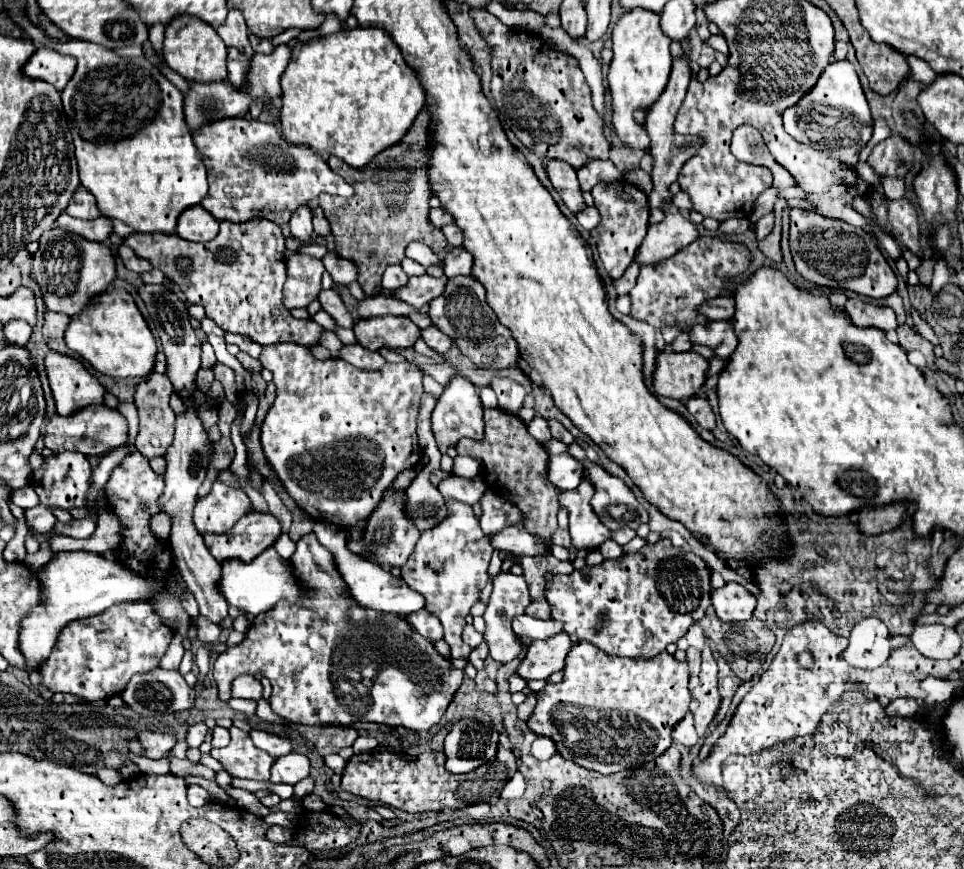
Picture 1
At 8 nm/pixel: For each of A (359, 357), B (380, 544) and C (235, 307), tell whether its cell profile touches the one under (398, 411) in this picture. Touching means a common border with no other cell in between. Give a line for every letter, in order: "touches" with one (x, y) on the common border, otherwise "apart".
A: touches (359, 368)
B: touches (374, 508)
C: touches (288, 341)

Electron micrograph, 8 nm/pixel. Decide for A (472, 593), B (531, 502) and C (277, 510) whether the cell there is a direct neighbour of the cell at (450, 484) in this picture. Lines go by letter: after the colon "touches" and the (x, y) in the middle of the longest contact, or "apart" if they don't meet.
A: touches (458, 501)
B: touches (484, 480)
C: apart

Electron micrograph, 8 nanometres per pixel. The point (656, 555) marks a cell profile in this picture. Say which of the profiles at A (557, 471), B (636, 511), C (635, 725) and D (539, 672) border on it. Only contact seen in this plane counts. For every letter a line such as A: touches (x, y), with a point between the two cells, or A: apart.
A: apart
B: apart
C: touches (617, 655)
D: touches (568, 635)

